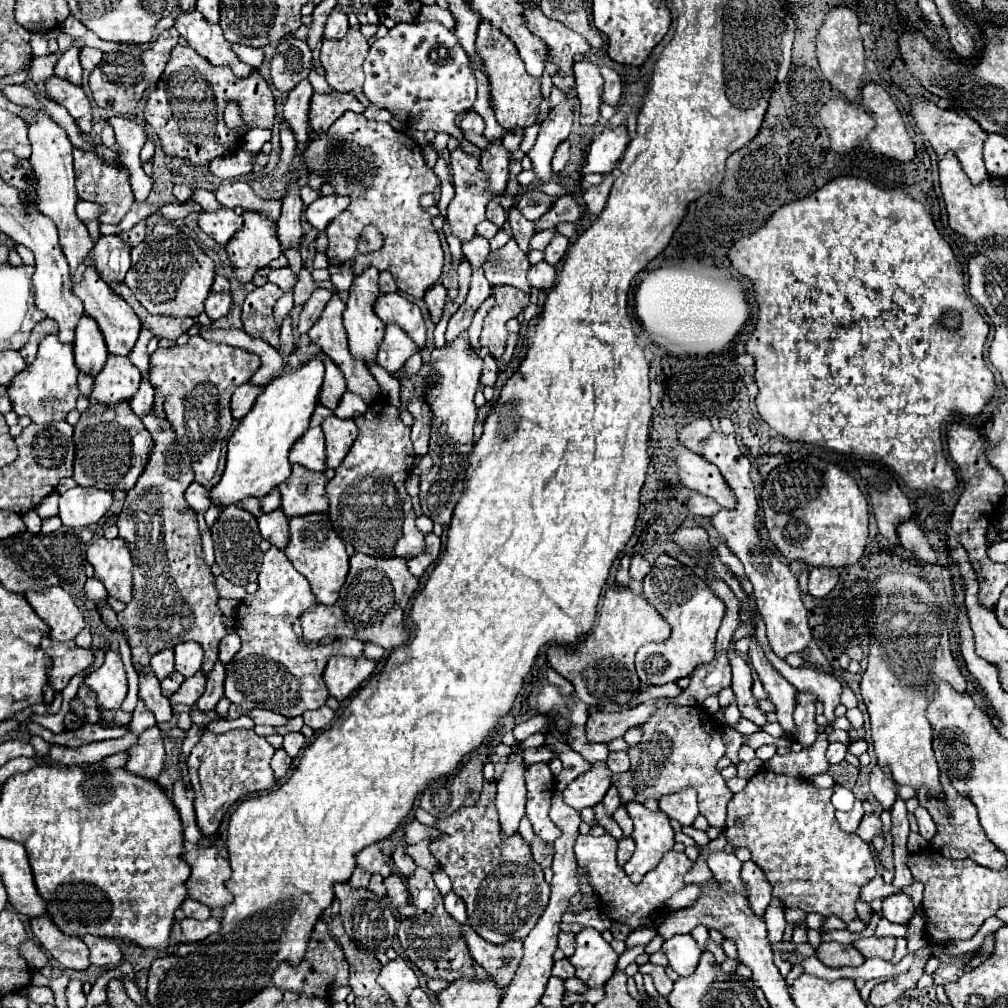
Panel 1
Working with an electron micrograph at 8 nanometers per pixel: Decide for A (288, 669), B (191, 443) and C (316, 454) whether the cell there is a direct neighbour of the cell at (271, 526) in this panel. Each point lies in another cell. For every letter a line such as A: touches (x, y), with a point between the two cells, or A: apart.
A: touches (278, 547)
B: apart
C: apart

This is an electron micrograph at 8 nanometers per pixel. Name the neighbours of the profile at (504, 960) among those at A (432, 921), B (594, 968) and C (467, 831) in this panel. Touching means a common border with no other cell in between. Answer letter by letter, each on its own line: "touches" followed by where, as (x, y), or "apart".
A: touches (465, 943)
B: apart
C: touches (487, 940)

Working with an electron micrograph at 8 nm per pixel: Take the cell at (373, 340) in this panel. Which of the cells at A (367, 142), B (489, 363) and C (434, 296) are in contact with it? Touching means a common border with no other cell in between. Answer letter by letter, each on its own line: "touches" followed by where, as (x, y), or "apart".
A: touches (367, 268)
B: apart
C: apart

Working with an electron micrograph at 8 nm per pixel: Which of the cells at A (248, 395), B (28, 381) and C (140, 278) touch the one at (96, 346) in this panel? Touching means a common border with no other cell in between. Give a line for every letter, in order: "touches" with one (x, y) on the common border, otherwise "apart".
A: apart
B: touches (73, 359)
C: apart

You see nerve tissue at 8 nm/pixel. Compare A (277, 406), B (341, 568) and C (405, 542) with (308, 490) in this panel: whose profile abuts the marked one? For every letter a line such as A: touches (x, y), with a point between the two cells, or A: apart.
A: touches (286, 478)
B: touches (308, 514)
C: touches (327, 496)

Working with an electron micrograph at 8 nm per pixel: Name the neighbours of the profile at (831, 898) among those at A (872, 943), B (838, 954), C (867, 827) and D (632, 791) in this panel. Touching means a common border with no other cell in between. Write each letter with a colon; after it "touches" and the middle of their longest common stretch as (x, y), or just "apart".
A: apart
B: apart
C: touches (861, 838)
D: touches (726, 810)

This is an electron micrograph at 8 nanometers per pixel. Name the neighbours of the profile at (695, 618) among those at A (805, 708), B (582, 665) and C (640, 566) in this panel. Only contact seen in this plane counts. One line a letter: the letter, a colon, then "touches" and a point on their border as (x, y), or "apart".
A: apart
B: touches (650, 641)
C: touches (648, 572)

